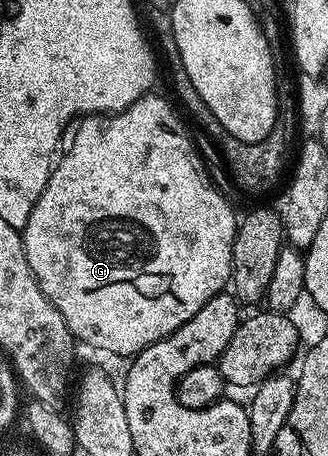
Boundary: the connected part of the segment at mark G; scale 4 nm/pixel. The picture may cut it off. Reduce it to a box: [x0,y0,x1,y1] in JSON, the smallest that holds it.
[21,95,237,358]

